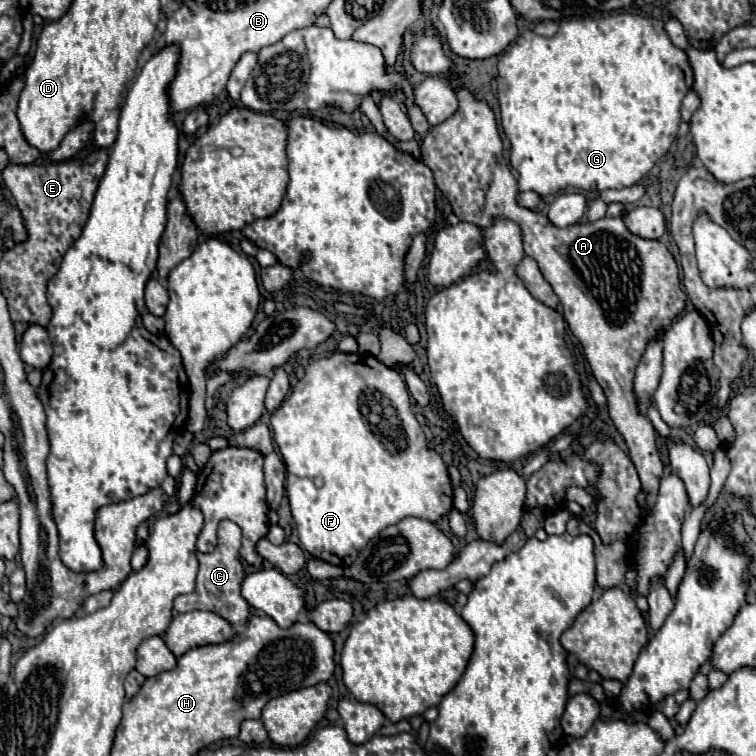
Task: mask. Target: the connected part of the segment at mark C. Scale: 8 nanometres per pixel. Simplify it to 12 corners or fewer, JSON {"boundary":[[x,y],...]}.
{"boundary":[[223,519],[217,547],[197,553],[193,593],[175,611],[213,611],[243,627],[251,607],[241,597],[242,531]]}

